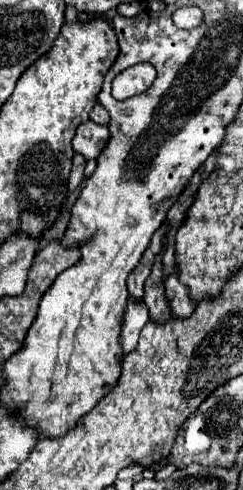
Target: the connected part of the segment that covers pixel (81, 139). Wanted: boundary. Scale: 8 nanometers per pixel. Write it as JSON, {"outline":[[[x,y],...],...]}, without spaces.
{"outline":[[[88,120],[78,126],[72,146],[74,146],[74,152],[82,154],[86,160],[92,160],[92,158],[98,158],[98,154],[106,146],[108,138],[110,138],[110,132],[106,126],[100,126],[100,124],[94,124]]]}

